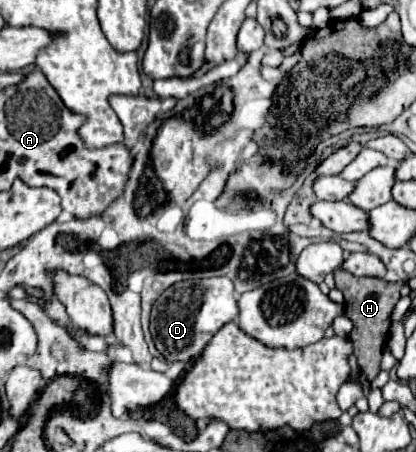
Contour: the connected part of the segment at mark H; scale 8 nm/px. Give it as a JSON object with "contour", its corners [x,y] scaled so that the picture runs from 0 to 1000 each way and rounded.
{"contour":[[[827,595],[803,600],[803,622],[808,622],[808,635],[827,648],[827,662],[832,662],[827,692],[851,719],[837,746],[851,763],[851,785],[861,790],[861,812],[875,816],[875,825],[885,830],[889,843],[899,843],[899,834],[913,821],[913,794],[918,794],[918,777],[928,763],[933,728],[938,728],[938,692],[942,692],[952,666],[962,662],[962,648],[957,648],[962,626],[933,626],[909,613],[851,613]]]}

